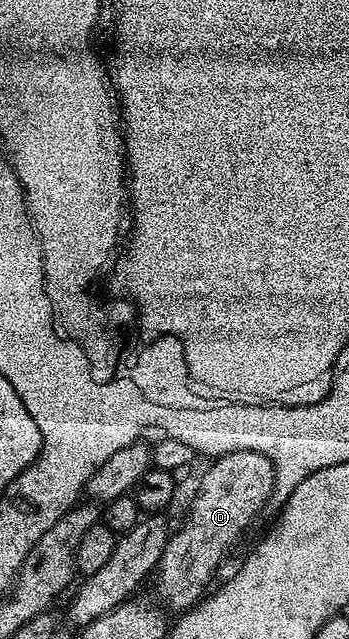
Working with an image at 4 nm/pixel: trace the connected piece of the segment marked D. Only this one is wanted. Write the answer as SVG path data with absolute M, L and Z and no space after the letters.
M233 451L224 457L217 457L211 461L209 471L201 482L199 493L189 501L191 510L187 513L187 522L180 529L176 528L167 540L165 551L159 560L159 566L153 574L155 593L158 604L164 610L172 609L175 615L182 614L193 605L199 604L208 592L211 580L223 561L223 556L239 541L239 536L251 525L251 520L262 514L263 508L271 500L271 492L275 486L275 468L264 453L257 451Z

